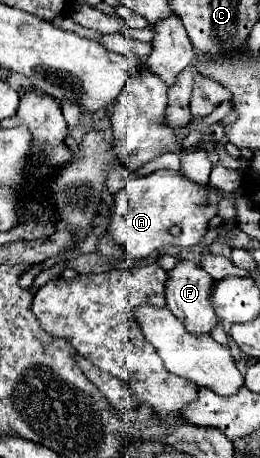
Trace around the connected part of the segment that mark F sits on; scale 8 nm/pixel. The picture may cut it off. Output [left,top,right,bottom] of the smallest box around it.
[166,262,218,336]

